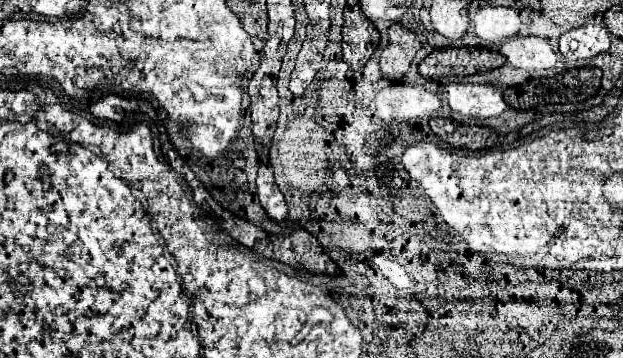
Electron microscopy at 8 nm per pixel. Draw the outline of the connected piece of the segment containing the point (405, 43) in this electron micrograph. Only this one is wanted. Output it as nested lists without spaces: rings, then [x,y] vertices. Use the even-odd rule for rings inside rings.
[[[392,23],[388,27],[388,37],[388,47],[380,55],[380,69],[386,77],[400,79],[408,71],[416,51],[420,49],[420,39],[414,31],[406,29],[400,23]]]

